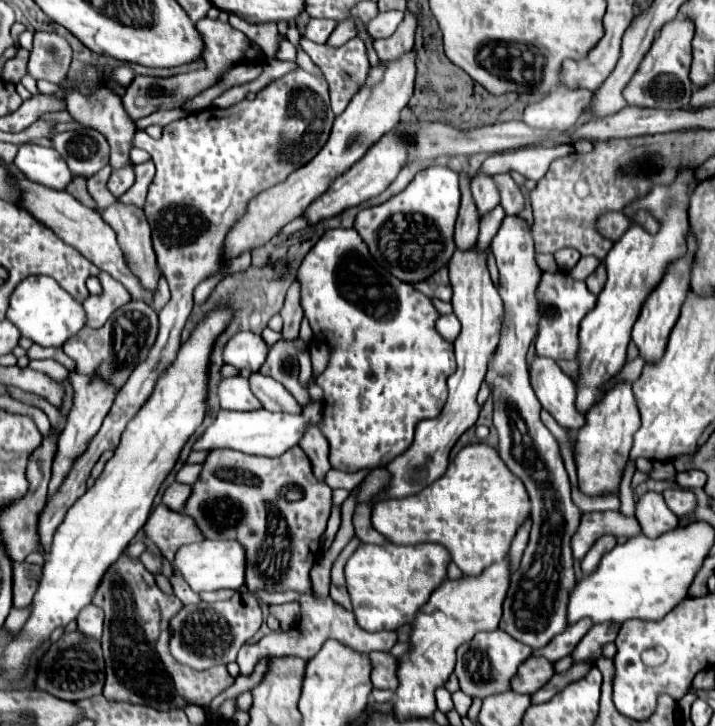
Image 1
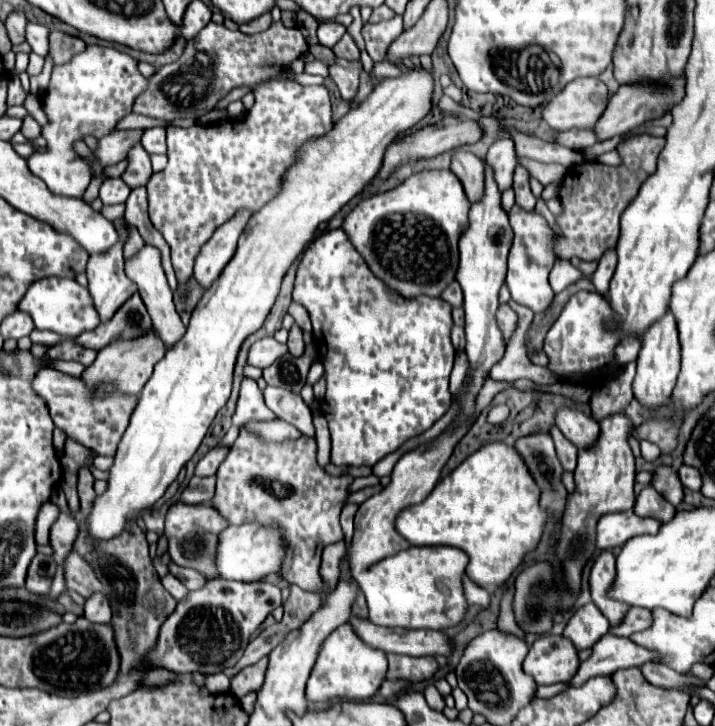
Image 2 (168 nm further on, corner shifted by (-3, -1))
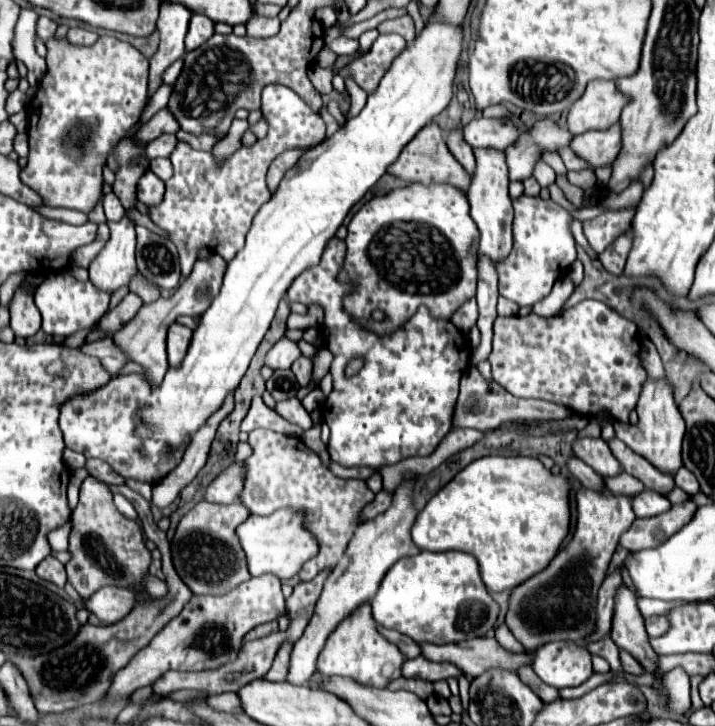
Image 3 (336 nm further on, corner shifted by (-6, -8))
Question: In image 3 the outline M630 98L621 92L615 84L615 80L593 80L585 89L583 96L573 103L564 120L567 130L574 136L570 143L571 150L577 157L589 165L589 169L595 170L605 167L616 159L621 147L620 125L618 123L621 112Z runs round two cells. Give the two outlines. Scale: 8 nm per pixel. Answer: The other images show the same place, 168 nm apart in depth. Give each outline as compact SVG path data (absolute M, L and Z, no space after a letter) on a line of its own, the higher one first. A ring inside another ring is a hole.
M593 80L567 111L565 116L569 117L564 123L573 136L605 130L618 123L628 103L630 98L617 88L615 80Z
M615 123L605 130L593 130L574 136L570 147L591 170L613 164L621 147L620 125Z

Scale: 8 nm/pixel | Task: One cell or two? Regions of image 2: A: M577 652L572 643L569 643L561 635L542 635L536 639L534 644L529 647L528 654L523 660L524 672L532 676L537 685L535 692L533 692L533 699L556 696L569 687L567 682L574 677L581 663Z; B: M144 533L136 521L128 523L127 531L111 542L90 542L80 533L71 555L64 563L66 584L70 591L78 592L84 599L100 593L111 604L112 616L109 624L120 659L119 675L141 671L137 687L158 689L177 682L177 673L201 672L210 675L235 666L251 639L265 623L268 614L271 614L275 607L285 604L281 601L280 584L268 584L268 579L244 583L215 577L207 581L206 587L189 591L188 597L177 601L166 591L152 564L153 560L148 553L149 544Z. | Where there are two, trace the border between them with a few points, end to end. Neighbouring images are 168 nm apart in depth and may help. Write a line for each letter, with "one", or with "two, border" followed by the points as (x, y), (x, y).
A: two, border (566, 683), (551, 684), (537, 685)
B: two, border (178, 601), (159, 627), (154, 649), (149, 654), (152, 663), (172, 669), (176, 673)

